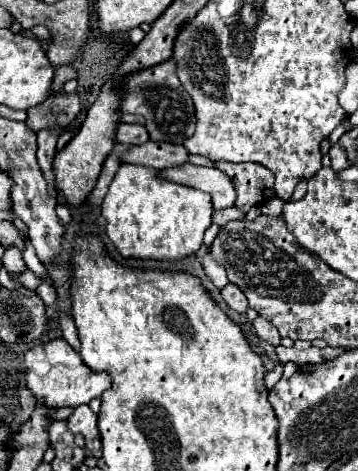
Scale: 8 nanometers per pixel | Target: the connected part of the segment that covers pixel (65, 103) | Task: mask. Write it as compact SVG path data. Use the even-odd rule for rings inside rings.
M57 92L51 98L47 98L41 106L33 106L33 110L27 110L25 124L35 132L39 132L43 128L49 128L53 124L69 126L79 112L81 112L79 94Z

